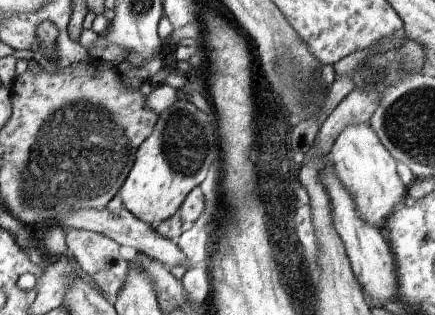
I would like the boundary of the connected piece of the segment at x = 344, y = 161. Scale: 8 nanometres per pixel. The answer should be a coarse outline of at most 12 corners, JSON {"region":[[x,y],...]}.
{"region":[[369,122],[329,153],[359,216],[383,232],[408,195]]}

